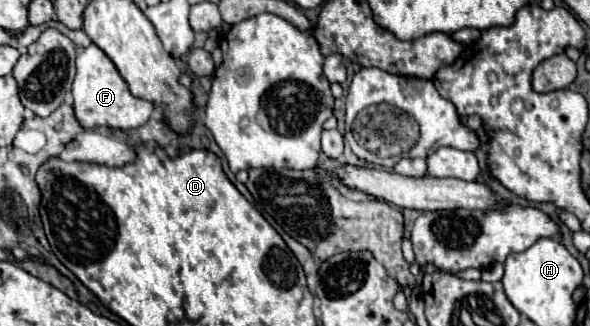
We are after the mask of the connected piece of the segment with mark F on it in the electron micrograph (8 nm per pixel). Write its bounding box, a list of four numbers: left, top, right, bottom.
[72,43,154,129]

